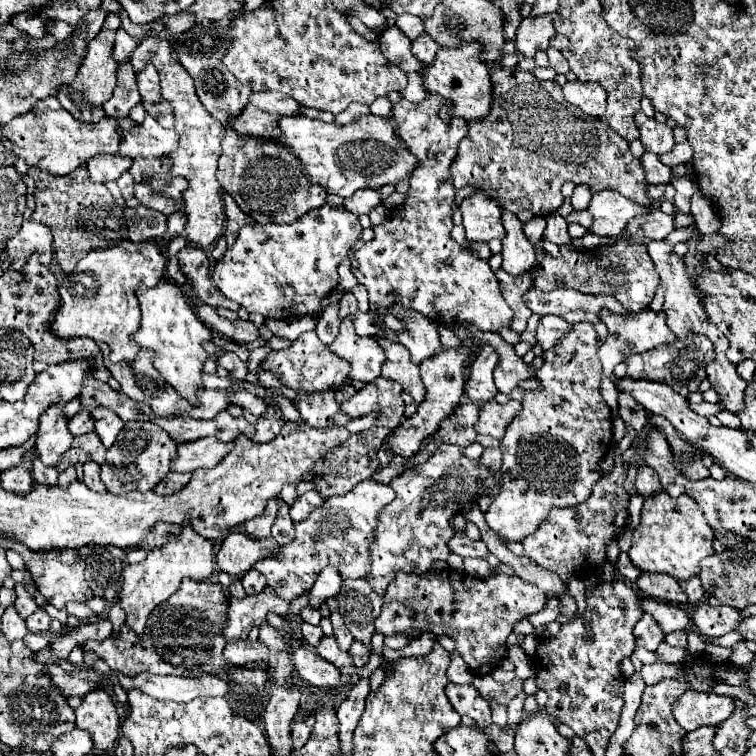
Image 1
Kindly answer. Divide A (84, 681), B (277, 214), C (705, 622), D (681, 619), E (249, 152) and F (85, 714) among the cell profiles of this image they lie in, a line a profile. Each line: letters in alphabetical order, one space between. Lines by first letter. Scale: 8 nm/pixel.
A
B E
C
D
F

